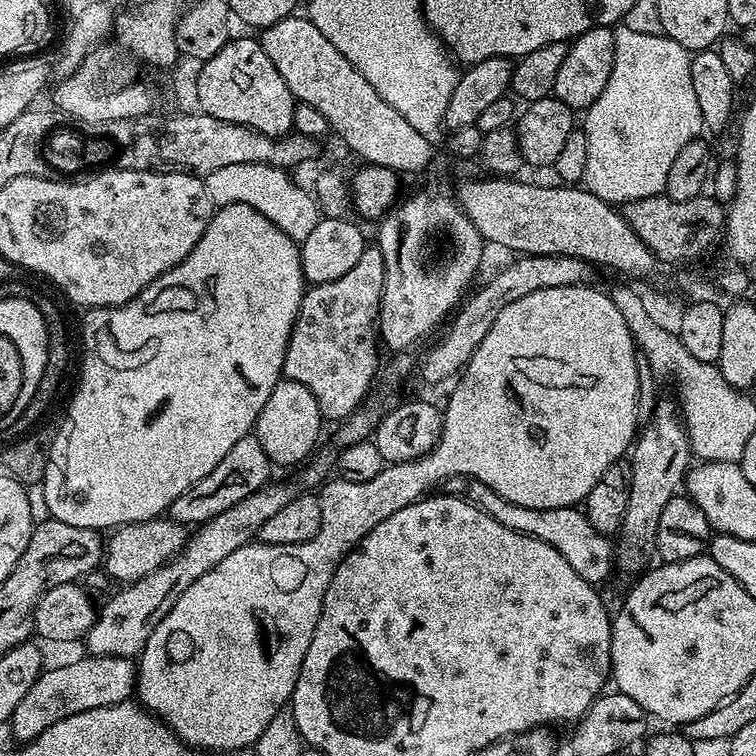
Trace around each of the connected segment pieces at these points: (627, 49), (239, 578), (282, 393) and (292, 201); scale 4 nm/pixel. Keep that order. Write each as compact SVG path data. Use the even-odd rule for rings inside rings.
M624 27L615 29L614 70L610 70L610 82L606 82L604 93L583 113L582 124L586 134L583 187L613 206L661 195L666 174L670 174L670 166L674 166L674 158L678 158L678 150L682 150L686 142L701 139L705 131L702 110L698 110L694 95L694 82L690 82L692 56L668 36Z
M571 284L570 286L558 286L550 290L534 290L534 294L526 294L526 298L518 298L518 302L510 302L510 306L506 306L506 310L502 310L502 314L498 314L498 318L494 318L494 326L490 326L490 330L486 334L486 338L482 338L482 346L478 346L478 350L474 350L474 354L468 360L463 372L460 373L458 379L455 381L456 389L448 396L448 405L443 405L442 411L444 413L444 425L442 426L442 434L440 441L436 444L434 450L430 451L422 459L411 460L408 463L398 462L397 464L389 464L381 470L374 478L370 478L366 482L350 482L349 480L342 480L339 478L332 478L327 481L319 489L318 495L320 498L320 505L322 506L322 526L318 530L318 534L314 538L310 538L310 542L302 542L294 546L270 546L269 544L261 544L253 542L242 546L238 550L234 550L234 554L229 554L227 558L222 558L222 562L218 562L218 566L214 566L214 570L206 570L206 574L202 574L202 578L198 578L198 582L194 582L194 586L186 589L186 594L182 594L182 598L178 598L178 602L174 602L172 609L166 614L166 618L162 618L162 622L158 622L156 629L150 634L150 638L144 643L144 648L140 651L138 657L138 667L136 670L136 689L134 696L143 707L147 708L149 712L158 720L164 721L165 724L171 728L172 733L180 739L184 744L190 748L199 748L207 750L209 748L212 752L236 752L239 748L251 749L256 743L263 731L270 725L270 720L274 718L281 709L291 701L294 694L294 686L298 682L298 674L302 670L302 658L306 658L306 650L310 650L310 638L314 638L314 630L318 628L318 618L322 614L322 606L326 598L326 590L330 586L330 582L334 578L334 574L338 570L340 564L345 563L373 535L372 532L379 524L387 525L391 521L394 514L398 514L398 510L402 510L406 506L410 506L414 502L424 499L434 489L443 485L445 480L449 480L451 476L463 476L482 482L486 486L490 486L490 490L494 490L502 498L506 498L510 502L514 502L518 506L526 506L534 510L550 510L551 508L571 508L573 506L583 505L584 501L588 499L590 490L594 490L594 486L598 486L598 482L606 474L606 470L610 470L610 466L615 460L621 459L631 449L637 435L638 425L636 419L638 418L638 370L635 369L635 356L638 349L632 339L630 330L626 326L626 322L622 322L622 314L618 314L618 306L614 306L611 295L607 291L599 292L596 286L585 286L583 284Z
M282 378L274 386L274 394L266 398L266 406L262 406L262 414L256 420L254 434L258 442L262 442L262 450L266 450L273 465L280 467L281 464L288 468L291 464L303 465L317 451L321 443L320 424L322 425L320 407L314 394L310 394L310 390L302 386L302 382Z
M264 164L232 165L214 170L203 177L203 181L213 205L245 204L254 206L254 210L266 214L266 218L270 218L270 222L274 222L274 226L278 226L278 230L282 230L282 234L286 234L294 241L304 241L309 237L310 230L314 229L317 221L317 205L310 193L300 189L285 169Z

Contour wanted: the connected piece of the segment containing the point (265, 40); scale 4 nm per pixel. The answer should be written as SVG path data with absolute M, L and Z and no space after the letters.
M293 14L285 20L274 22L259 33L258 39L266 54L270 54L270 62L274 62L278 74L282 74L282 82L290 86L297 101L306 106L314 106L314 110L321 112L334 136L336 132L337 138L360 162L393 169L398 174L422 172L431 164L434 158L434 148L429 141L431 139L411 126L398 110L390 106L390 102L386 102L386 98L382 98L382 94L378 94L378 90L374 90L374 86L370 86L370 82L366 82L366 78L362 78L362 74L358 74L350 62L346 62L338 46L334 46L334 42L330 42L330 38L326 38L326 34L322 34L322 30L318 30L318 26L314 26L307 15Z

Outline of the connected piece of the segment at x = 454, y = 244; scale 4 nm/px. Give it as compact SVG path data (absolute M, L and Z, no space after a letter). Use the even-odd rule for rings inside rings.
M440 188L422 189L417 196L410 197L404 205L401 203L383 217L378 227L378 247L384 263L384 293L380 299L378 336L383 347L385 344L389 353L395 354L411 349L411 344L430 335L440 323L443 325L457 311L458 305L473 287L472 279L480 268L486 241L478 234L474 222L470 222L470 218L460 208L457 197Z

